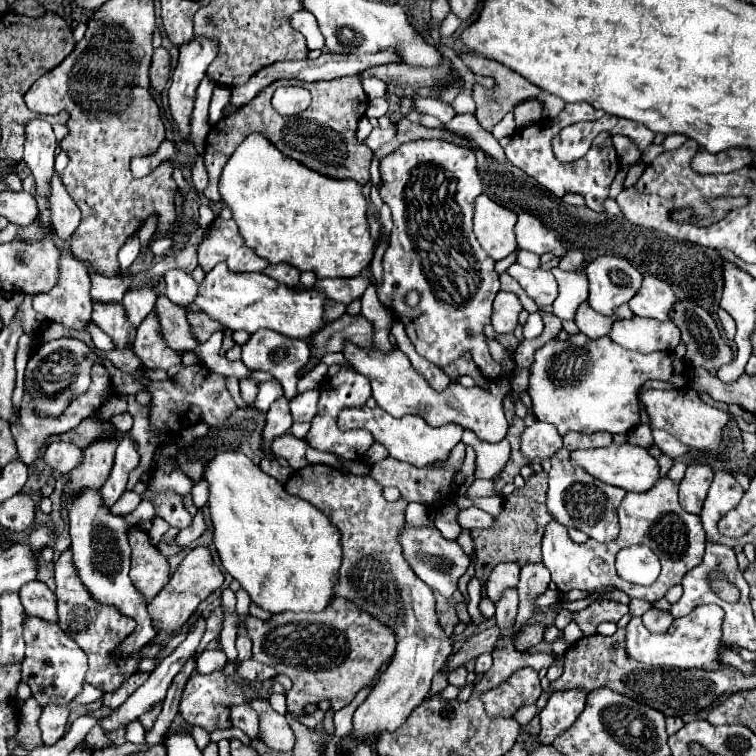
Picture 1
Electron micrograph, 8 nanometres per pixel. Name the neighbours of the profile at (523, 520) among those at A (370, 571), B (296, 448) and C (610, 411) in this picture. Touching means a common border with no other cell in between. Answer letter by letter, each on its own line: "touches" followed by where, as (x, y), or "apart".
A: apart
B: apart
C: apart

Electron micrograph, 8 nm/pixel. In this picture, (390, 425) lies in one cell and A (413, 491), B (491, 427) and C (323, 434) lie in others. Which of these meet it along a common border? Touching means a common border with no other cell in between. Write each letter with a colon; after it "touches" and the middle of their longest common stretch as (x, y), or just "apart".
A: touches (427, 464)
B: touches (420, 416)
C: touches (356, 427)

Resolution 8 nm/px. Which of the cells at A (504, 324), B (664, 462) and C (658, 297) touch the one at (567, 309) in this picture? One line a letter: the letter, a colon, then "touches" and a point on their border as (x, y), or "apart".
A: apart
B: apart
C: apart

